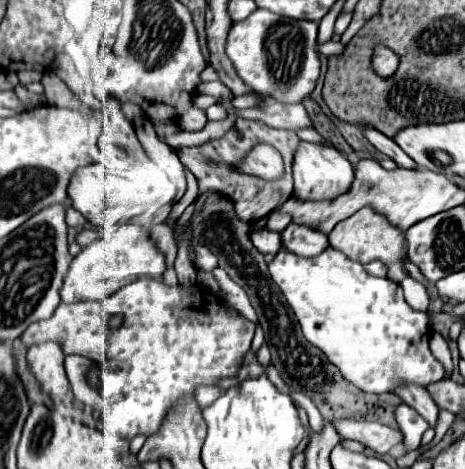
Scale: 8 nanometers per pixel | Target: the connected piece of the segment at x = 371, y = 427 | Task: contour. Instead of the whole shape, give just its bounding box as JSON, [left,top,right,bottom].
[334,419,402,453]

